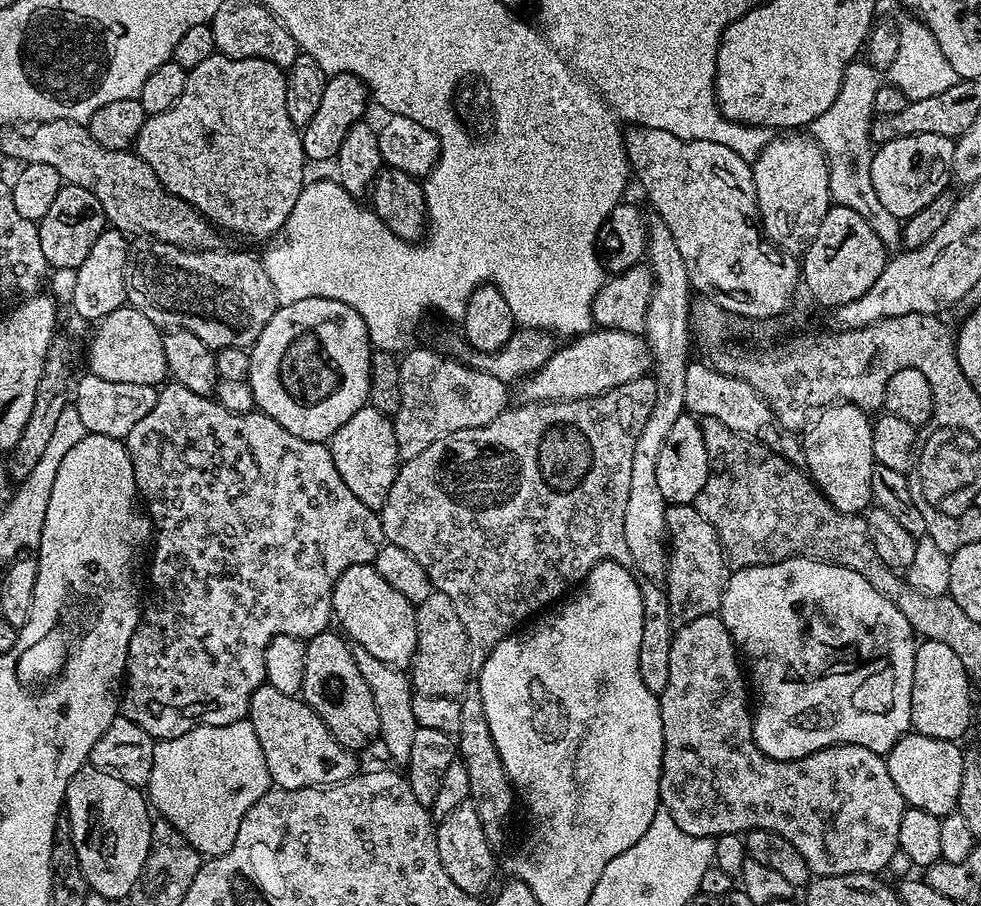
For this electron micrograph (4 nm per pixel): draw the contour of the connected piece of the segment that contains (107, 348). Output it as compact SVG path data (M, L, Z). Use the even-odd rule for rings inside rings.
M125 306L106 314L95 325L96 333L88 344L87 371L98 378L106 378L106 382L130 382L134 386L160 386L169 379L166 366L166 350L162 329L157 324L150 322L142 310Z

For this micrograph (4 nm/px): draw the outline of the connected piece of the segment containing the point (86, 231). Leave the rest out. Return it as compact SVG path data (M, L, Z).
M64 184L58 190L58 198L54 198L46 218L38 221L42 254L46 254L49 269L68 268L74 270L86 262L86 254L90 254L94 242L106 231L106 221L102 202L90 194L90 190L82 190L82 186Z

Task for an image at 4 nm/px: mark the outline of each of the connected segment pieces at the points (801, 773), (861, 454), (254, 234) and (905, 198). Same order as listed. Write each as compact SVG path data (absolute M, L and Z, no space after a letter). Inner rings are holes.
M719 615L694 618L694 622L686 622L675 629L670 646L670 682L666 682L666 690L658 693L664 735L664 753L660 771L660 803L663 811L668 812L670 818L678 822L680 829L686 830L686 834L695 836L715 838L731 832L747 834L754 828L782 834L782 838L786 838L786 842L790 842L790 846L794 846L794 850L798 850L798 854L806 858L806 866L813 877L855 872L883 873L887 869L890 858L894 858L894 854L898 851L898 825L902 823L902 814L906 807L902 794L898 794L898 786L894 786L894 778L890 778L887 759L879 752L866 750L866 746L853 744L835 744L804 756L801 760L775 760L762 754L762 750L756 745L756 729L752 727L753 713L750 711L750 692L748 700L743 675L745 676L745 673L738 659L738 649L730 638L730 630L726 630Z
M833 404L811 421L804 434L803 467L816 489L840 512L863 513L873 503L870 474L877 464L869 413L853 404Z
M217 54L206 58L206 62L188 69L186 87L183 88L178 102L170 106L170 110L162 110L162 114L154 114L145 119L142 130L138 130L134 151L143 158L146 166L150 166L150 170L154 170L154 174L158 174L158 182L162 182L162 186L166 186L170 194L190 202L210 223L215 224L217 229L225 233L233 232L236 236L245 236L248 240L264 240L267 236L275 237L283 228L284 223L290 218L290 210L294 210L294 202L298 202L298 194L306 183L306 157L302 150L300 133L301 129L296 128L294 122L290 122L290 113L286 110L285 69L274 66L274 62L266 62L262 58L230 58Z
M910 134L910 138L894 138L894 142L879 145L870 166L876 200L901 218L922 210L949 187L955 149L955 139L942 134Z

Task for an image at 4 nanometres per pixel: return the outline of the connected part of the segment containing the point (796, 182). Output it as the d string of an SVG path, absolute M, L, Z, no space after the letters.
M780 134L777 140L769 139L762 154L751 161L762 231L788 254L805 252L833 203L828 158L811 135L800 135L804 134Z

